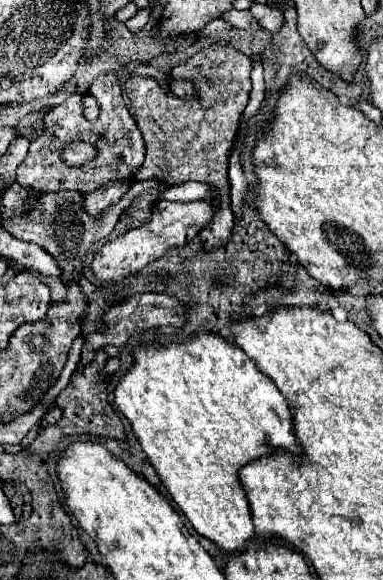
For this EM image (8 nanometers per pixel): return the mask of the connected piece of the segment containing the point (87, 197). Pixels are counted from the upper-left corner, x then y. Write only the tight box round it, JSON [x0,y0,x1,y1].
[83,181,129,215]

